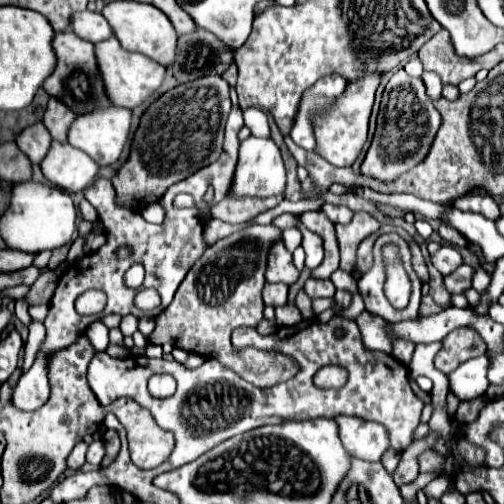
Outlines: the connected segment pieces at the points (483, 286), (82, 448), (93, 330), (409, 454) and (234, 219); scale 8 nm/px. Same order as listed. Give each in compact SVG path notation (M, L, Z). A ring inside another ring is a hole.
M476 267L476 273L474 273L474 281L472 281L472 287L478 291L478 293L484 293L490 285L490 275L482 269L482 267Z
M82 441L74 447L74 451L72 451L72 453L68 455L68 459L66 459L66 465L68 465L70 471L78 471L78 469L84 465L84 461L86 461L86 451L88 451L88 445L82 443Z
M94 321L88 329L86 329L86 337L90 341L90 345L96 351L106 351L108 347L108 327L102 325L102 321Z
M430 433L426 437L426 441L416 441L414 445L410 445L404 453L402 453L402 459L394 471L394 481L396 485L406 485L406 483L412 483L416 477L418 477L418 461L416 461L416 455L420 455L424 451L424 447L434 447L438 435L436 433Z
M268 197L268 199L242 199L242 201L230 201L222 199L220 203L212 205L212 217L226 221L226 223L246 223L252 217L276 207L282 199Z

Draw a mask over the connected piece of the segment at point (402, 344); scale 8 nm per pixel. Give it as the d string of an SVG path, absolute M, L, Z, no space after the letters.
M392 337L392 353L390 355L394 355L394 359L400 361L402 365L408 365L412 359L414 347L416 347L416 343L412 343L412 341L402 341L402 339Z

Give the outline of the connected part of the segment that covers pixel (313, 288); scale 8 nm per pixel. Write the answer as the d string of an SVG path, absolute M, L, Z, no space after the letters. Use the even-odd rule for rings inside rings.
M310 277L304 285L304 291L312 297L312 299L318 299L318 297L334 297L336 293L336 287L330 279L314 279Z

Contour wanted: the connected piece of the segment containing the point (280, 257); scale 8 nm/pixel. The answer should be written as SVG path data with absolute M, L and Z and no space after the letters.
M278 239L268 253L268 269L266 269L266 281L268 283L286 283L292 285L298 279L300 271L294 267L292 253L284 247L284 241Z

